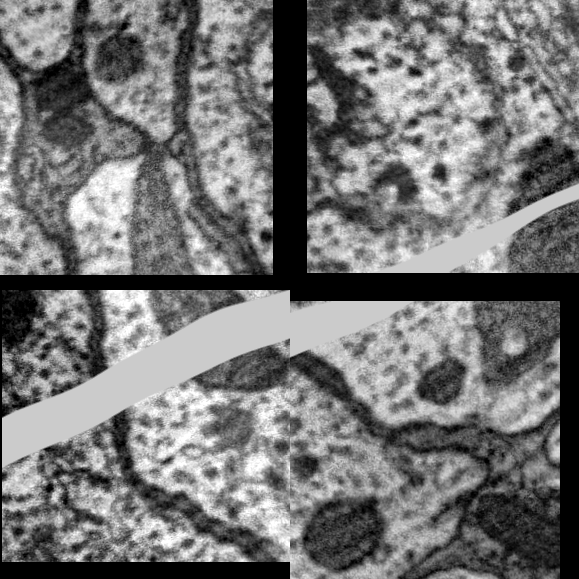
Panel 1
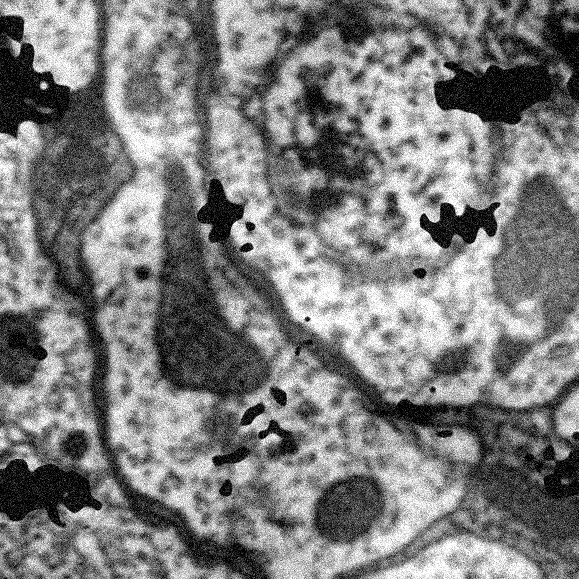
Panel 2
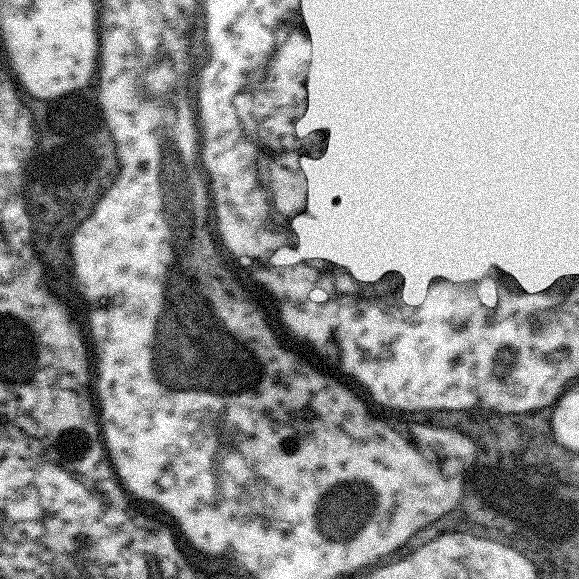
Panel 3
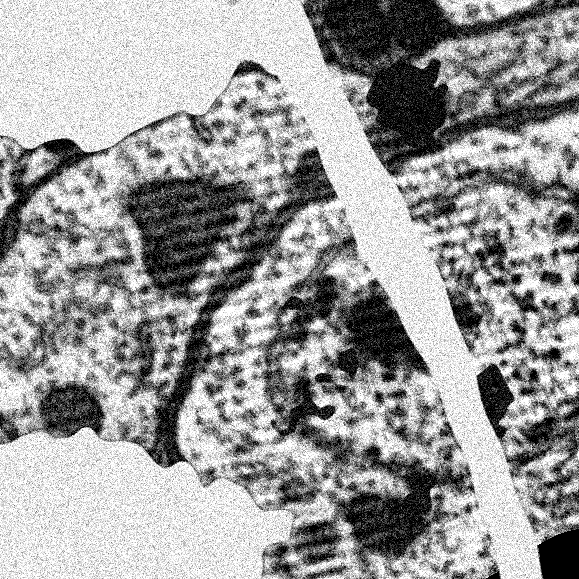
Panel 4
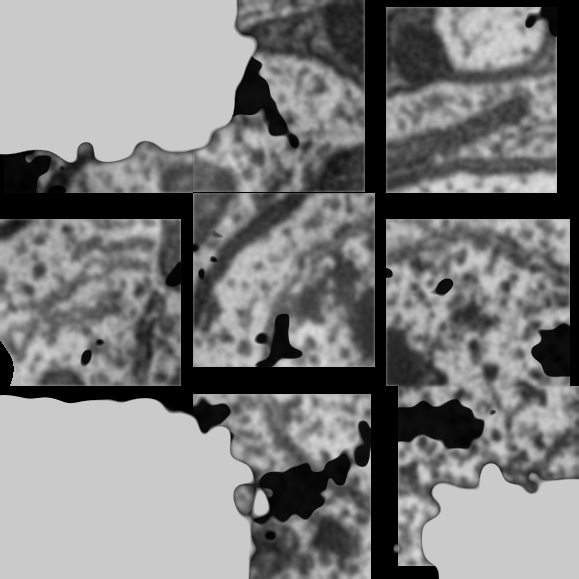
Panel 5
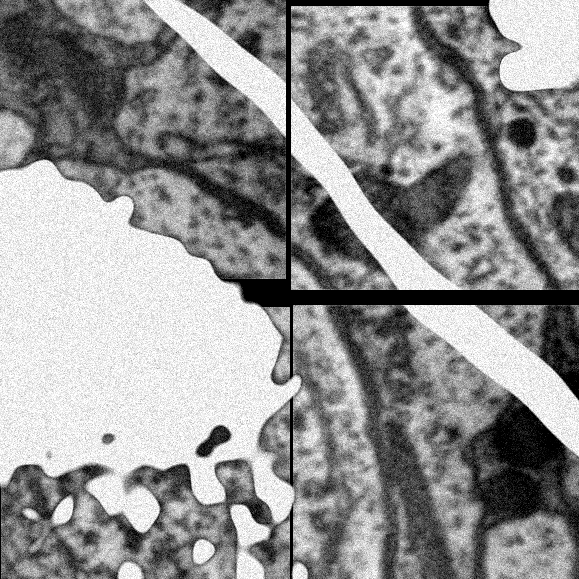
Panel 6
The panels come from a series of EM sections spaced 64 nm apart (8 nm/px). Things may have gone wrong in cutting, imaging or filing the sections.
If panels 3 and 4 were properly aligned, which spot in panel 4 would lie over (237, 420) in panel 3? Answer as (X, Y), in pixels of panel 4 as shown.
(128, 285)

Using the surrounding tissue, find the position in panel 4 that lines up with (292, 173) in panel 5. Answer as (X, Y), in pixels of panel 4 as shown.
(272, 180)

